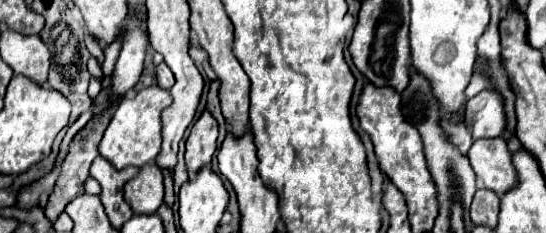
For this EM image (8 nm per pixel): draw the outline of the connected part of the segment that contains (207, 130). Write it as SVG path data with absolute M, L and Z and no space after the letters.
M205 110L193 124L187 138L185 162L191 178L199 172L201 166L211 162L215 148L217 148L217 120Z

